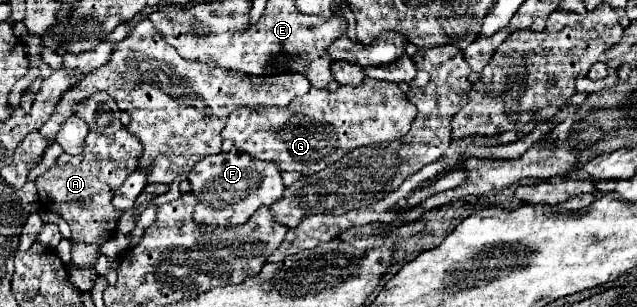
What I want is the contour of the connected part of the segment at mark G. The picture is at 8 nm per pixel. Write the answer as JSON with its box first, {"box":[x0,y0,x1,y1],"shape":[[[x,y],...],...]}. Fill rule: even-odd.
{"box":[221,78,417,176],"shape":[[[367,78],[359,86],[341,86],[337,92],[311,88],[305,96],[301,96],[301,100],[293,100],[293,104],[285,108],[261,108],[261,112],[255,112],[251,108],[237,108],[229,116],[221,138],[231,140],[235,148],[259,160],[275,160],[281,170],[295,170],[305,176],[311,176],[333,164],[335,160],[341,160],[349,150],[357,146],[381,144],[403,138],[409,132],[409,126],[415,116],[417,108],[405,98],[405,94],[395,82]]]}

